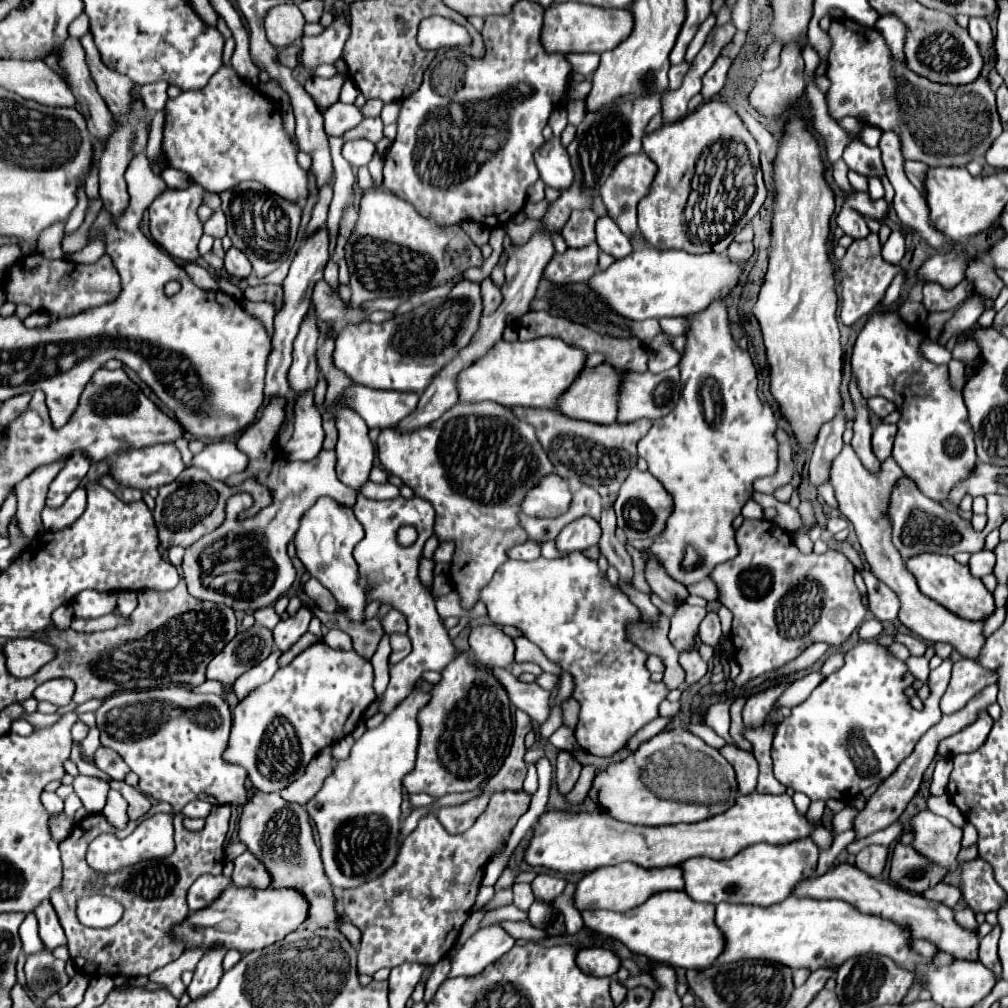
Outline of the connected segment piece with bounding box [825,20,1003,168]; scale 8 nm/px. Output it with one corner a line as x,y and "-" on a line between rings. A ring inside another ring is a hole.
841,20
841,26
839,22
833,22
827,34
831,38
831,50
827,54
825,74
831,86
825,98
829,106
829,116
833,120
839,122
839,118
853,116
869,126
875,126
881,130
895,130
903,138
903,148
907,152
907,158
923,160
931,168
965,166
975,156
983,156
993,144
993,140
1003,132
1003,126
999,122
999,114
995,108
995,92
989,88
987,80
979,78
965,86
945,86
945,84
929,82
927,78
913,74
905,64
895,64
891,60
891,54
883,36
877,30
859,26
857,22

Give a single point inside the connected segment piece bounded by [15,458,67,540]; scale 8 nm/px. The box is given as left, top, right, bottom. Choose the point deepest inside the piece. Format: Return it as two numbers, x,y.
32,492

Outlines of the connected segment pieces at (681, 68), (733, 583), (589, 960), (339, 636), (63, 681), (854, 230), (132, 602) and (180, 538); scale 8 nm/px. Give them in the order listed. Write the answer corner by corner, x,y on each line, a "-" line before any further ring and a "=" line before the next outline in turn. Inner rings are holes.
683,62
683,64
677,64
677,66
671,66
669,69
669,90
677,90
687,74
687,70
691,68
689,62
=
745,520
735,536
739,544
737,558
719,564
711,572
711,580
719,586
719,602
733,612
731,640
735,646
735,660
741,666
741,674
735,678
737,688
759,674
779,670
779,666
795,660
807,646
815,642
843,646
847,638
861,626
867,610
861,602
861,592
853,582
855,566
843,554
833,550
827,550
825,554
803,554
793,544
789,532
781,530
769,520
=
583,948
577,956
577,964
585,974
591,976
613,976
621,968
621,960
613,950
605,948
=
329,630
323,638
325,644
329,644
331,648
337,648
337,650
353,650
353,644
351,644
351,638
349,634
341,632
341,630
=
55,678
37,686
33,696
37,700
49,700
57,706
67,706
73,698
73,692
75,692
75,682
71,682
69,678
=
847,204
841,208
841,212
839,212
839,216
837,216
837,224
839,224
839,228
843,228
845,234
849,234
851,238
863,238
863,236
869,234
869,228
867,228
865,218
863,218
857,210
853,210
851,206
847,206
=
123,592
117,596
117,612
123,616
129,616
137,606
137,594
135,592
=
185,468
175,482
171,482
167,486
161,486
153,516
155,516
155,524
159,528
159,540
161,540
163,550
167,550
171,546
187,548
195,540
199,540
203,534
215,530
225,520
225,504
227,504
227,500
233,494
239,494
239,492
247,492
253,498
253,506
243,510
239,514
239,518
249,518
249,516
257,514
263,506
267,506
271,502
269,490
263,488
261,484
253,482
253,480
251,482
243,482
237,488
229,488
227,484
223,484
219,480
213,480
207,472
203,472
199,468

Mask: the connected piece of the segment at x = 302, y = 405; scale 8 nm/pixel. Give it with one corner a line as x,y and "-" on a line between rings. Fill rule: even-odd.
313,392
301,394
303,402
295,402
293,418
295,418
295,432
291,440
283,446
283,452
289,460
311,460
323,448
325,432
321,428
321,412
313,402

